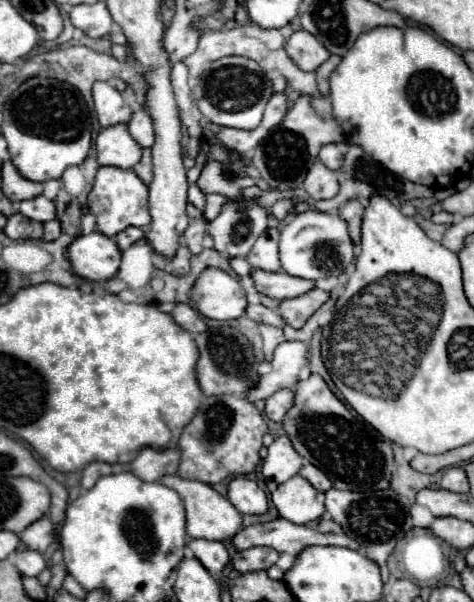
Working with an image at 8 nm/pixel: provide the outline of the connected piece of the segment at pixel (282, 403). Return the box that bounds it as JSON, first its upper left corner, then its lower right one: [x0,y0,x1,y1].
[265,390,295,422]

